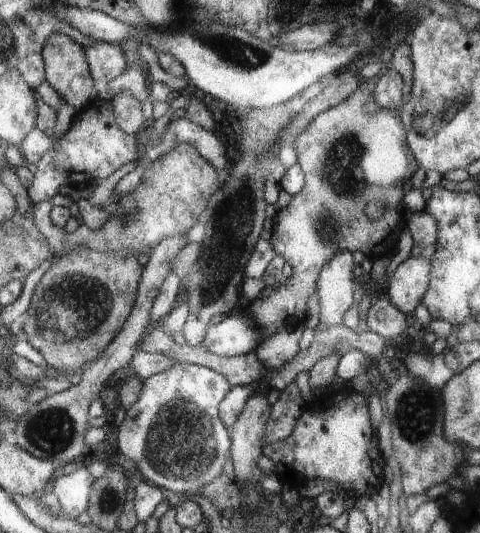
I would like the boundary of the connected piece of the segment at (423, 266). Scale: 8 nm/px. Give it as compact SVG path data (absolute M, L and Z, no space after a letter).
M408 255L399 263L385 283L391 305L411 316L428 289L429 270L430 261L420 255Z

